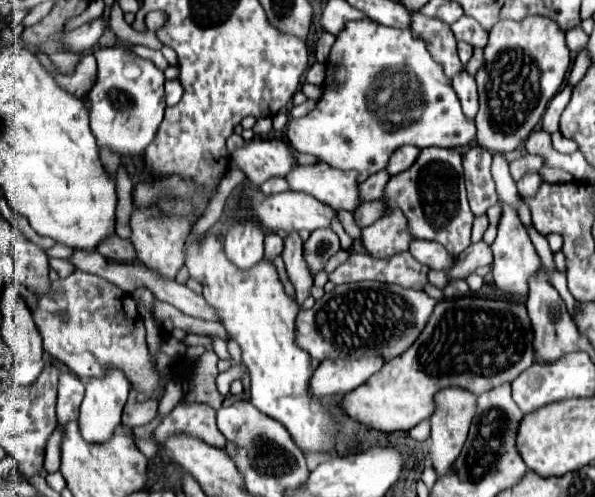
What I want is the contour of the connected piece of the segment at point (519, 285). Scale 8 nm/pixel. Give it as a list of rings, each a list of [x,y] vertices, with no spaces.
[[[504,205],[500,223],[498,223],[498,235],[492,243],[492,253],[494,253],[494,263],[492,263],[492,277],[498,289],[502,289],[508,295],[520,295],[526,297],[528,295],[528,281],[532,277],[538,275],[540,271],[540,257],[522,225],[522,221],[518,219],[516,211],[508,205]]]

